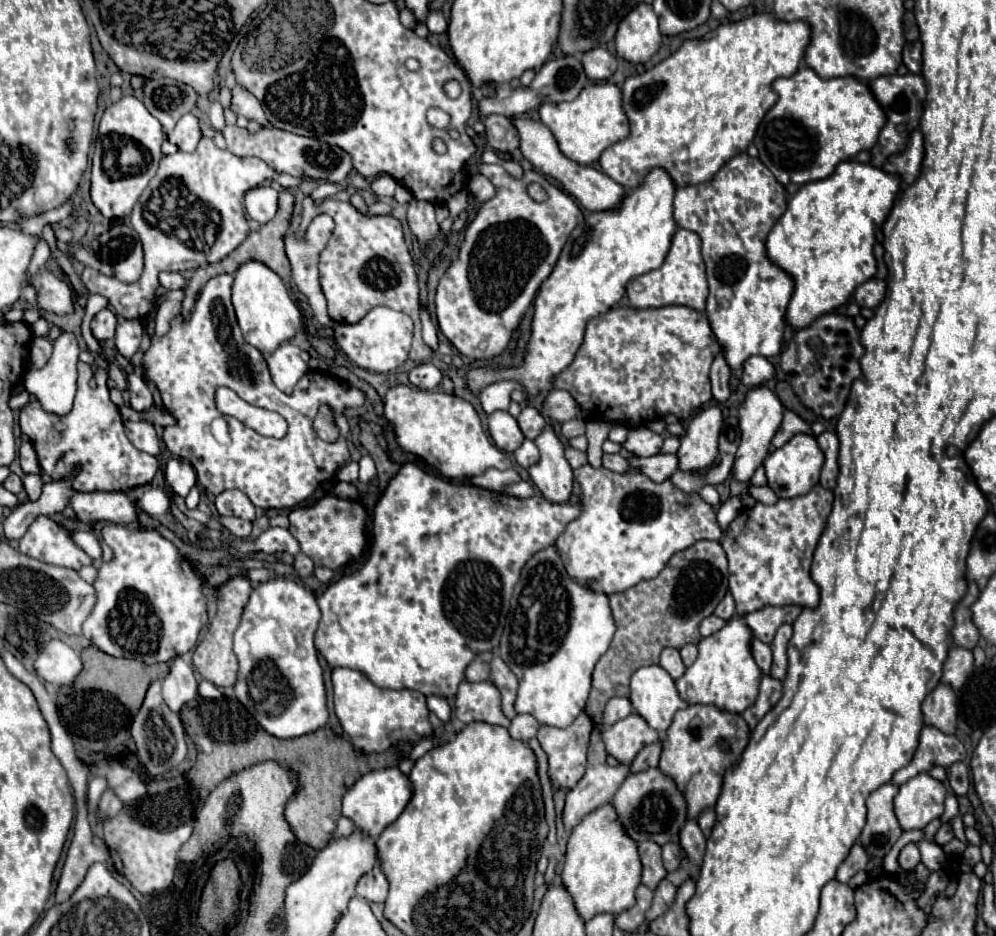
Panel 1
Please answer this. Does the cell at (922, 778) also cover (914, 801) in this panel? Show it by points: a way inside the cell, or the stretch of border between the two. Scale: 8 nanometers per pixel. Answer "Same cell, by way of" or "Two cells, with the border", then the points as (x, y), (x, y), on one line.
Same cell, by way of (911, 795)

